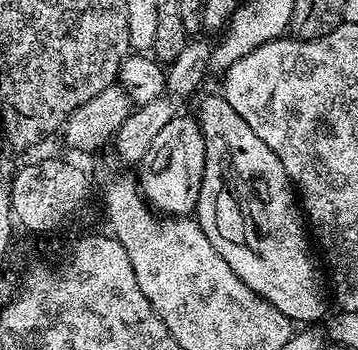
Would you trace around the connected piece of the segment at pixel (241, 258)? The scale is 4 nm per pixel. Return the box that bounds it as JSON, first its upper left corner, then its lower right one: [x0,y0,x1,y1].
[194,95,328,323]

